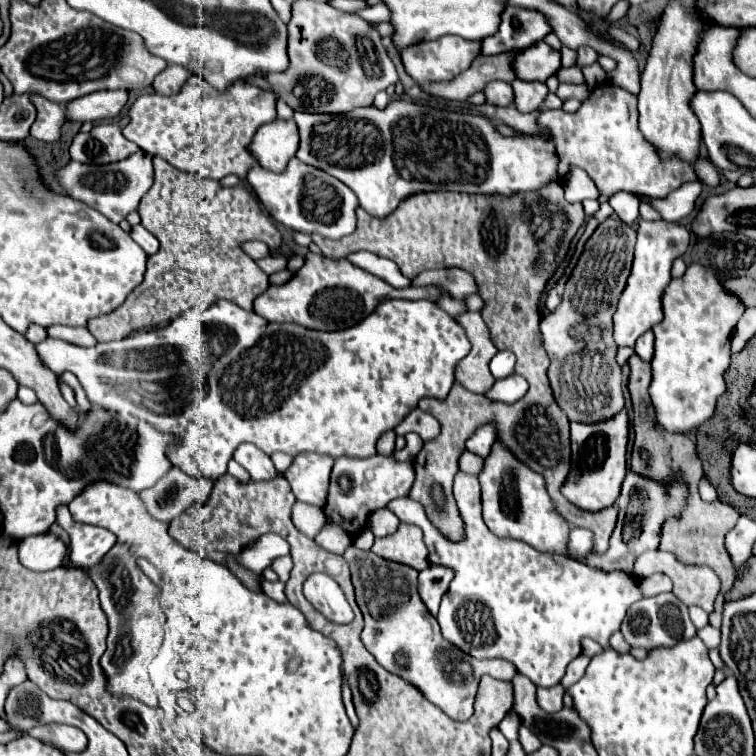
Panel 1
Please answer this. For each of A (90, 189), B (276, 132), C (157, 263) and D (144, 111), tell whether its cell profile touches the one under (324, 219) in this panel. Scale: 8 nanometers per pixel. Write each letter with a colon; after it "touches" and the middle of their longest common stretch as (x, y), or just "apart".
A: apart
B: touches (276, 171)
C: touches (259, 201)
D: touches (249, 170)

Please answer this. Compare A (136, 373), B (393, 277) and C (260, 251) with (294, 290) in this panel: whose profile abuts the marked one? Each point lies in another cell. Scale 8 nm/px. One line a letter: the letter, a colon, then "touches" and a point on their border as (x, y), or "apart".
A: touches (339, 329)
B: touches (376, 275)
C: apart

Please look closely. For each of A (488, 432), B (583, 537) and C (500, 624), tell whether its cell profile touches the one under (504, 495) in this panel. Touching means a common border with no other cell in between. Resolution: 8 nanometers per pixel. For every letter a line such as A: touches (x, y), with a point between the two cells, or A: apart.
A: touches (491, 447)
B: touches (567, 543)
C: touches (511, 537)

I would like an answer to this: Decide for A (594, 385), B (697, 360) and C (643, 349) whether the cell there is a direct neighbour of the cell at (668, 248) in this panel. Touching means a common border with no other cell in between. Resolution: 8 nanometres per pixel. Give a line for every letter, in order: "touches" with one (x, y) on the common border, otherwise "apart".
A: touches (618, 302)
B: touches (662, 296)
C: touches (638, 338)

